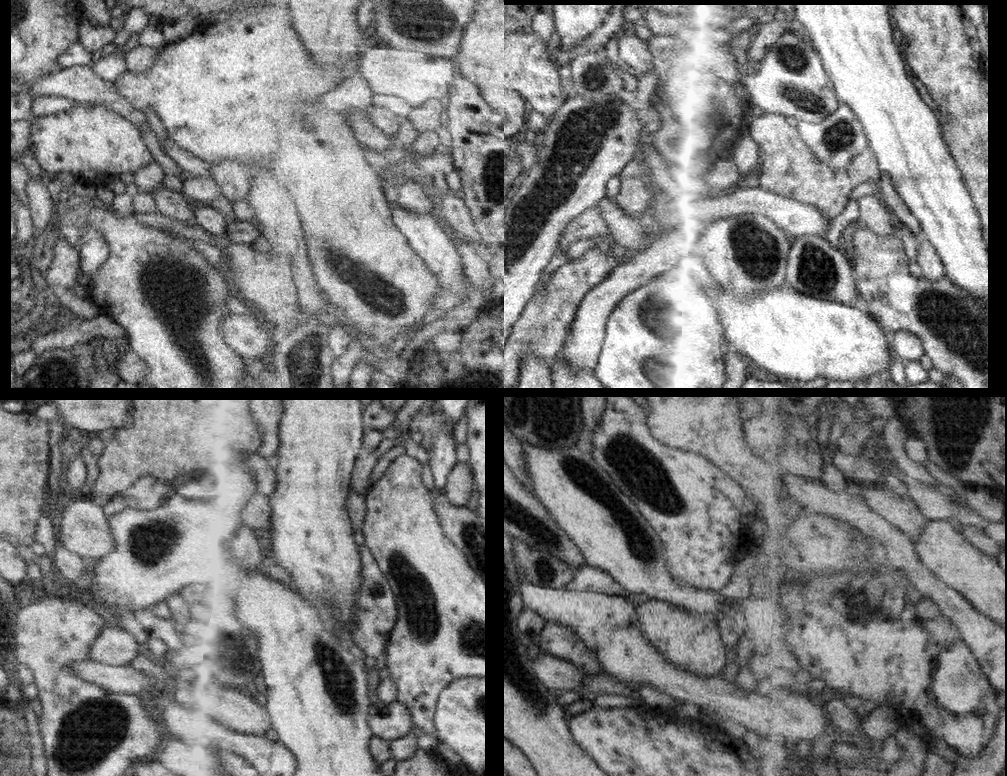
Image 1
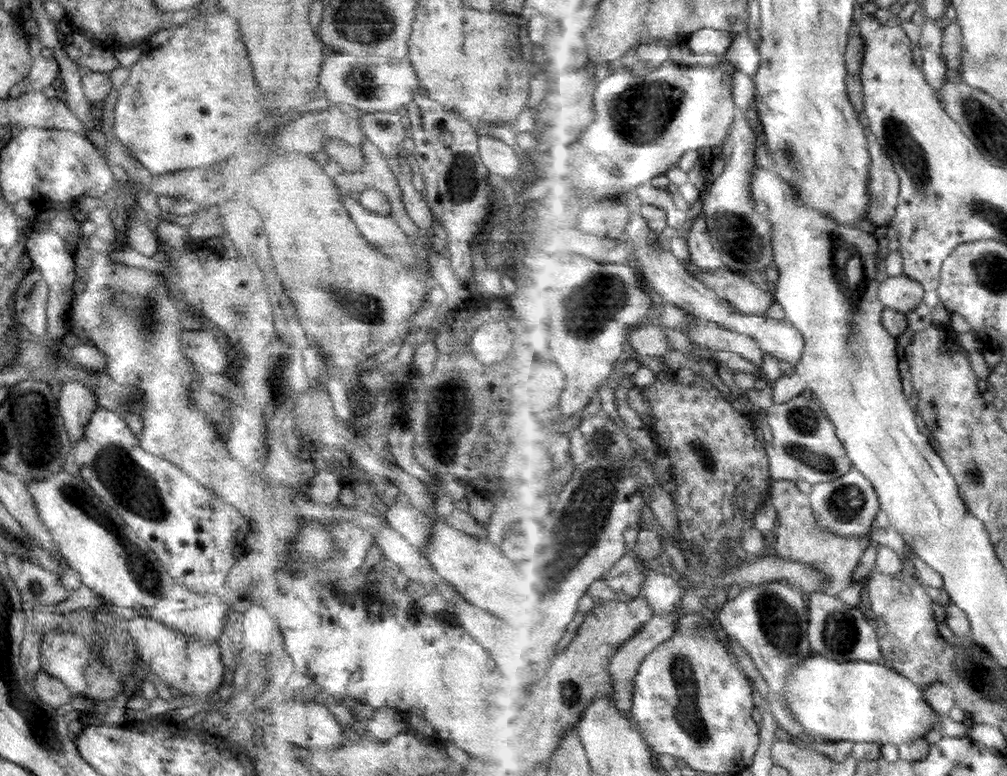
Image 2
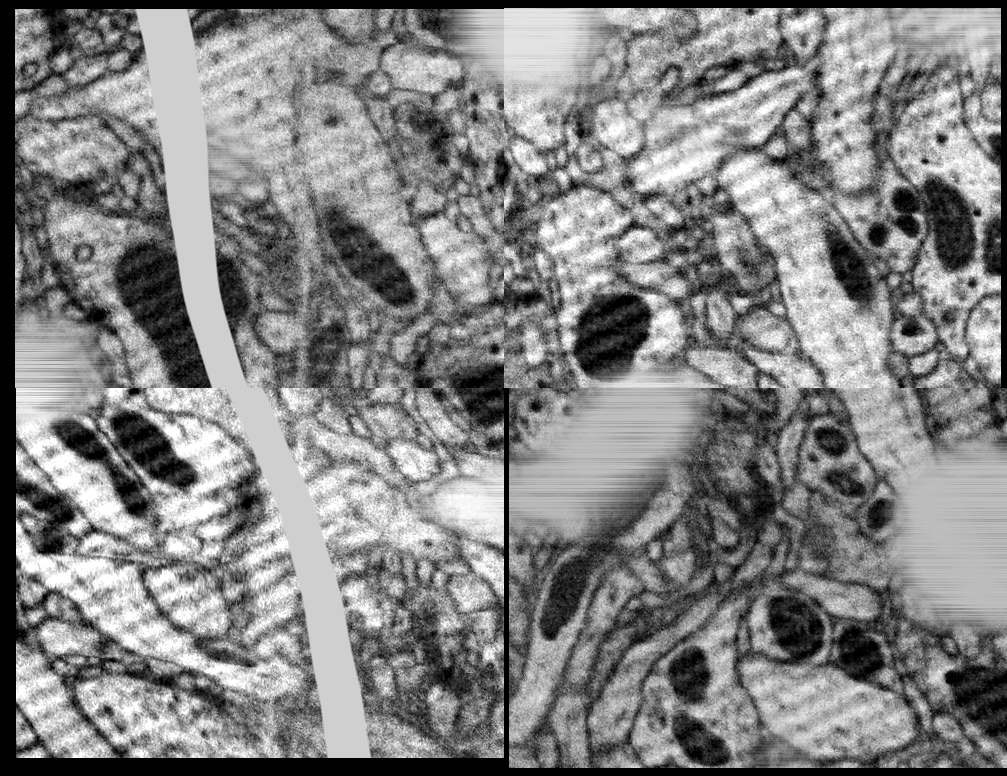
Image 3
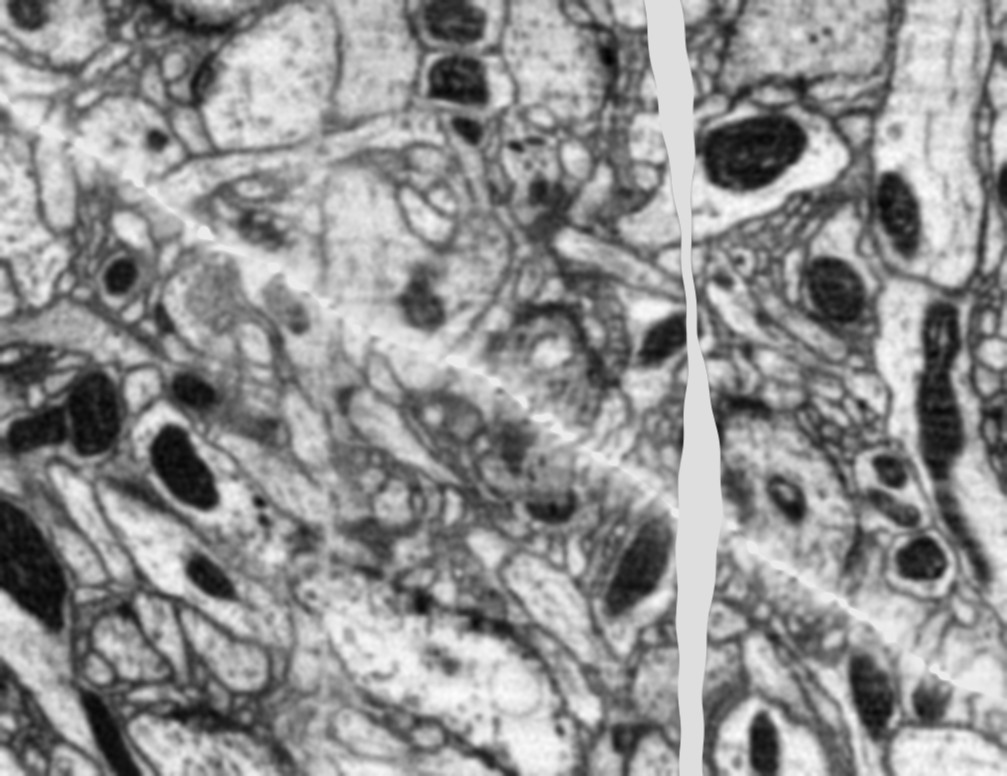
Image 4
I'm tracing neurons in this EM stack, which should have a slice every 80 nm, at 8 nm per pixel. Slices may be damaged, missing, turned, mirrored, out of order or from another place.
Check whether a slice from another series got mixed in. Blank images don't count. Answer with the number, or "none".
none

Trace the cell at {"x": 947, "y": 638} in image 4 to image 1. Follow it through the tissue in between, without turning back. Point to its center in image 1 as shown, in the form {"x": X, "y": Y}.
{"x": 970, "y": 339}

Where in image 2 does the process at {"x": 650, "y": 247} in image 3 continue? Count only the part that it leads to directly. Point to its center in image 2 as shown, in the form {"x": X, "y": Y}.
{"x": 609, "y": 218}

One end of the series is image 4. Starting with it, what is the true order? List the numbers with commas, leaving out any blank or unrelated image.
4, 2, 1, 3

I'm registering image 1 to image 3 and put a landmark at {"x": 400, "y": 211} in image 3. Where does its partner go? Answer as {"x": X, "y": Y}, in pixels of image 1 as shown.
{"x": 380, "y": 217}

